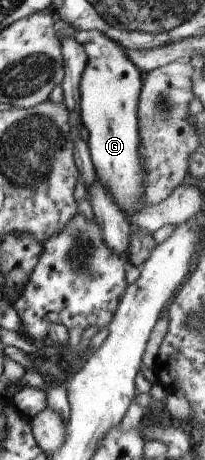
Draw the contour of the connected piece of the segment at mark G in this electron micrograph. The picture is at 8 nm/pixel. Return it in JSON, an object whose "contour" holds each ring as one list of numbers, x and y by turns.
{"contour":[[76,31,72,33,74,40,82,45,87,53,87,61,82,69,78,84,79,110,81,124,87,137,87,146,93,164,96,181,113,196,113,201,120,207,126,218,130,213,144,207,143,197,143,163,137,153,139,132,137,125,137,100,141,89,141,80,144,76,136,65,128,58,124,48,109,36,101,32]]}

